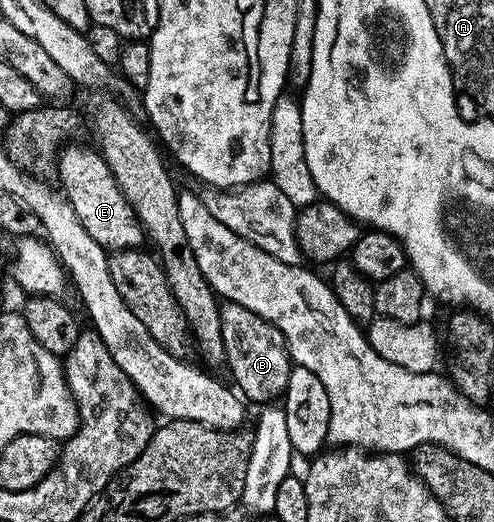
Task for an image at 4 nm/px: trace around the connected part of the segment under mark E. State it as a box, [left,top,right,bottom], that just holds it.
[56,144,144,253]

